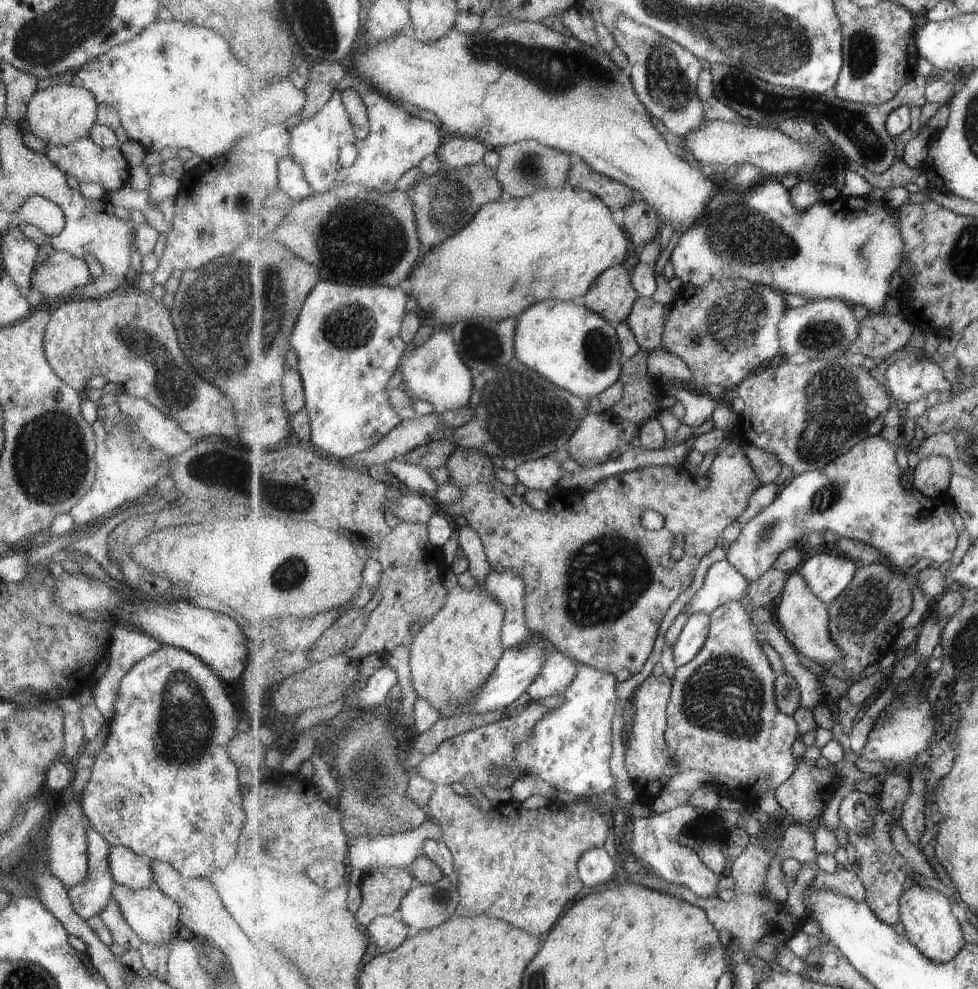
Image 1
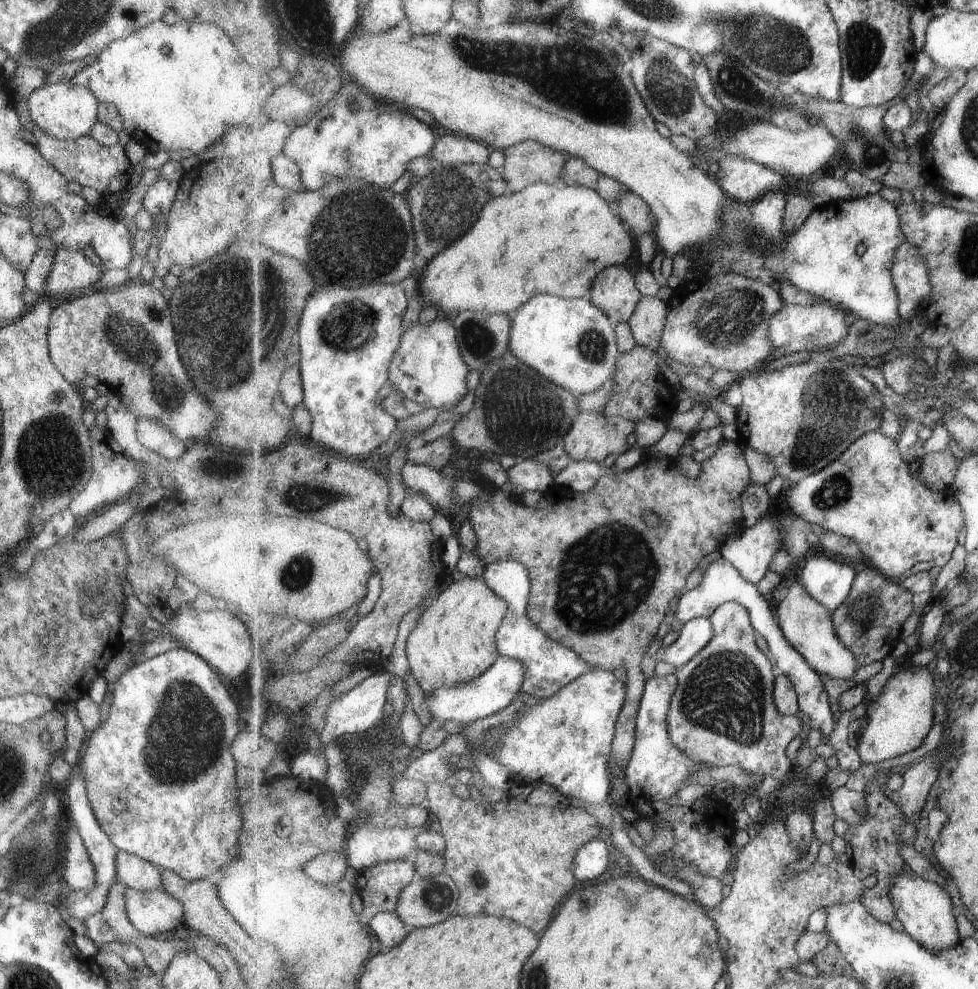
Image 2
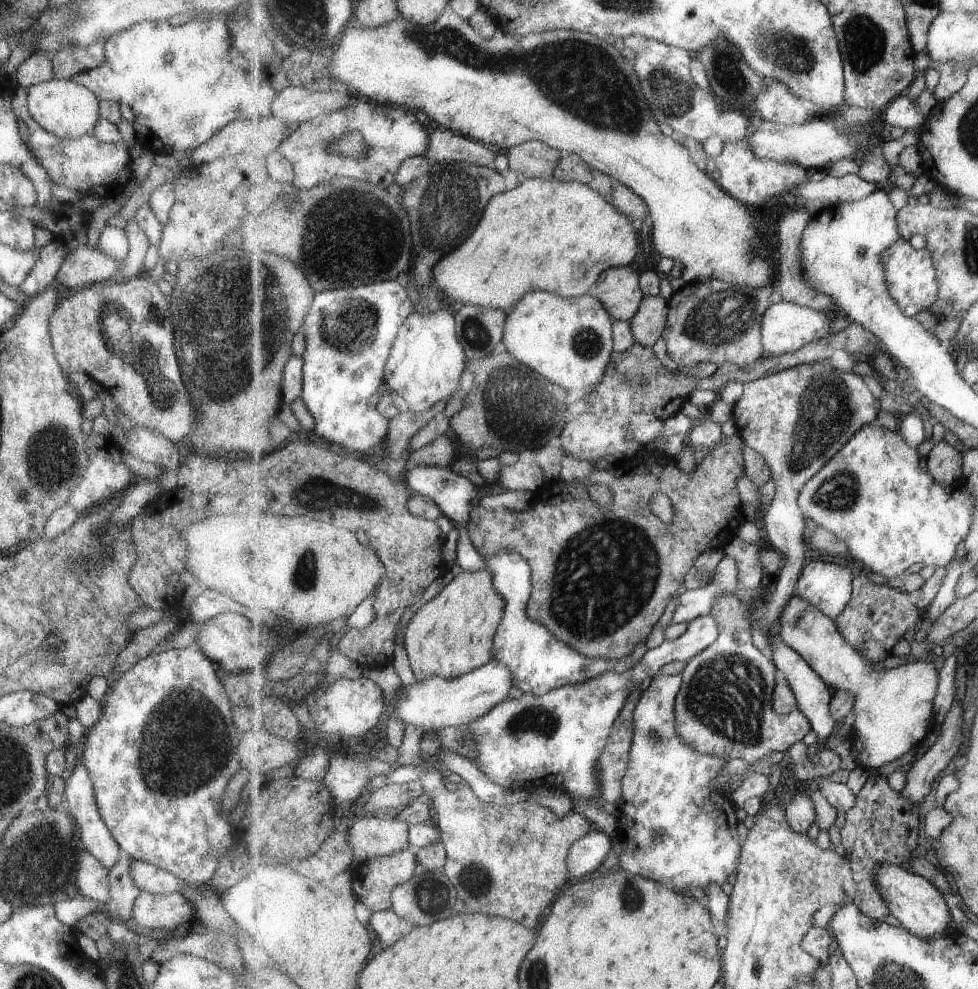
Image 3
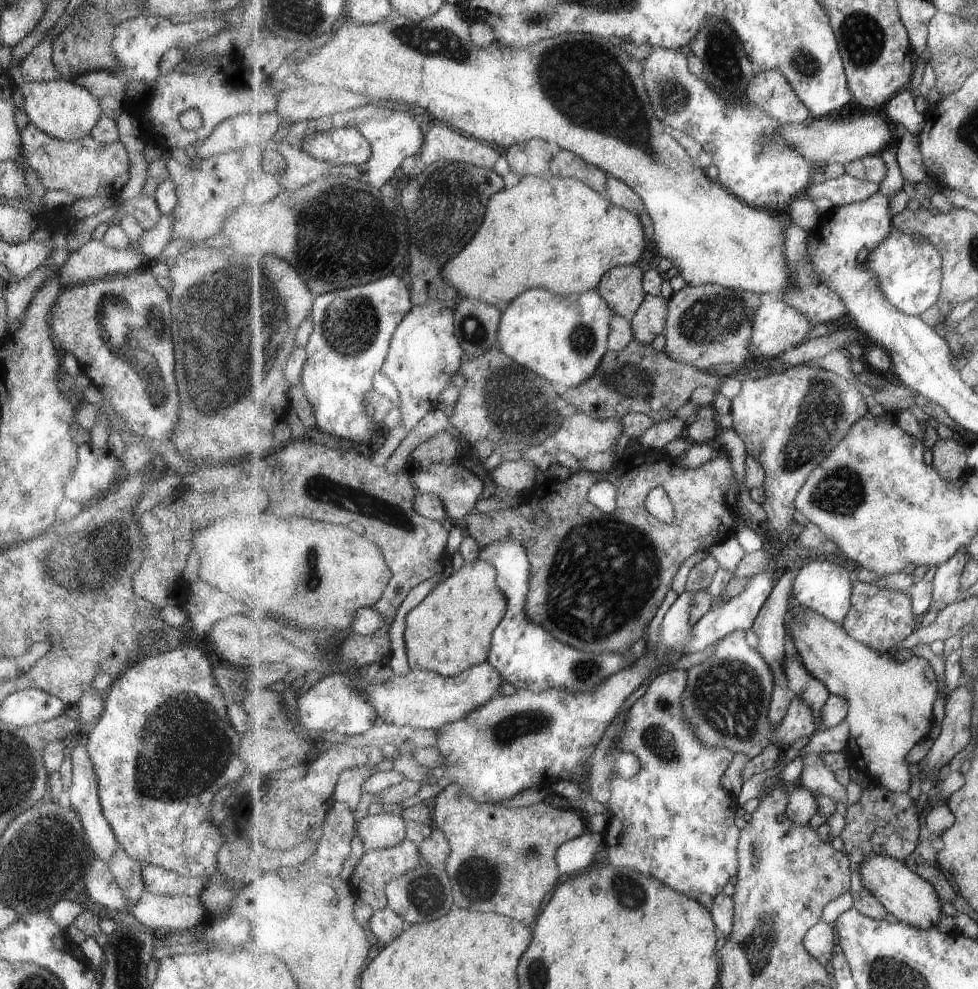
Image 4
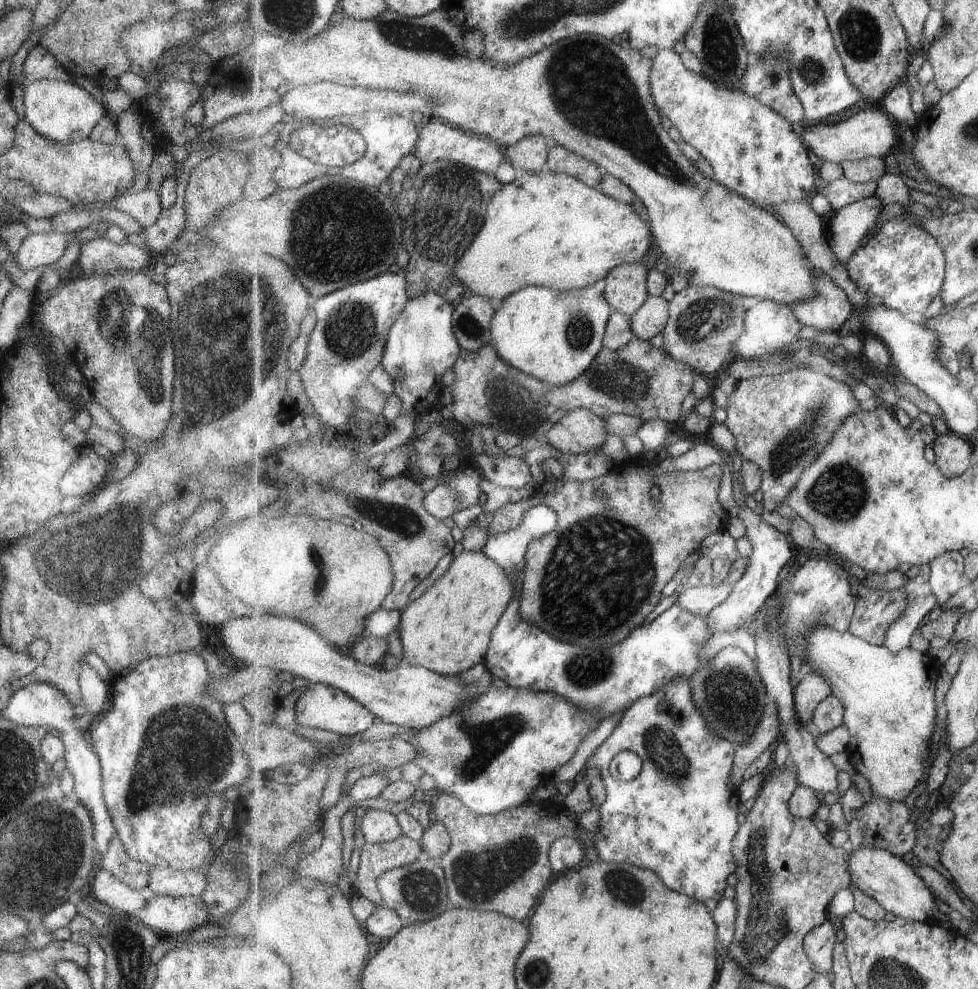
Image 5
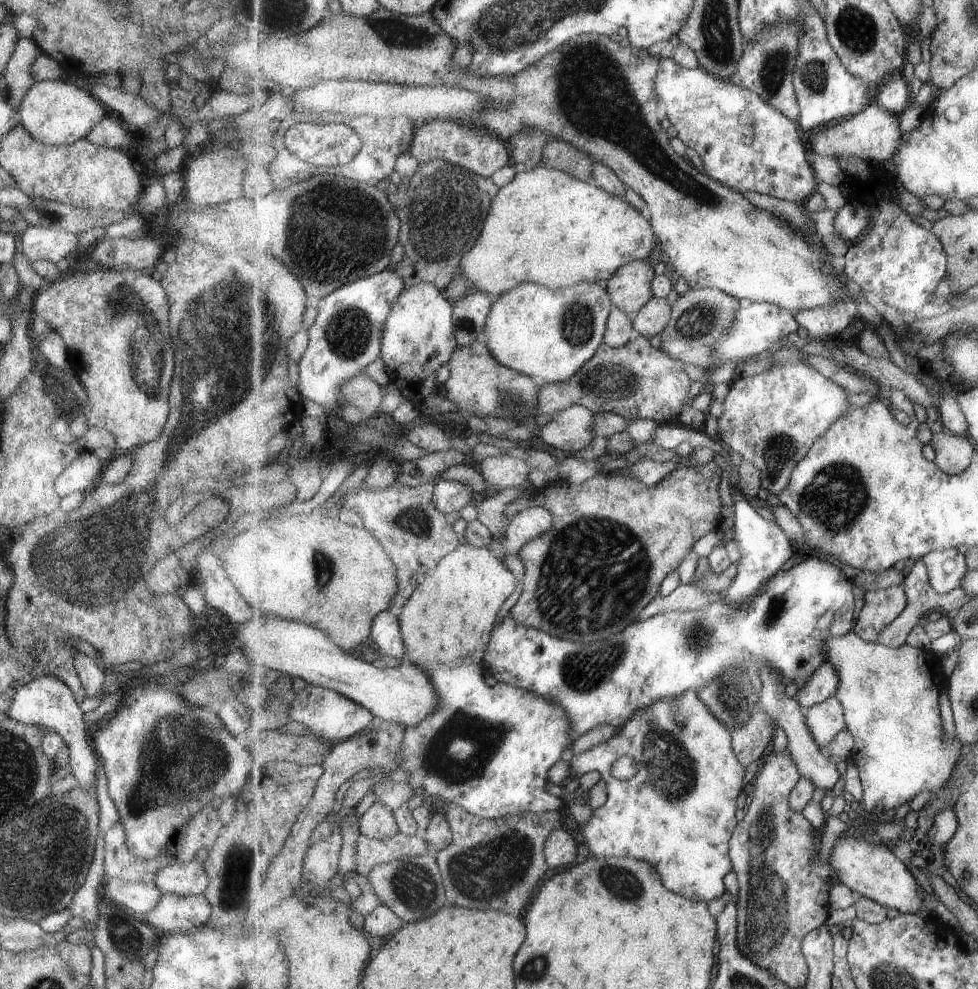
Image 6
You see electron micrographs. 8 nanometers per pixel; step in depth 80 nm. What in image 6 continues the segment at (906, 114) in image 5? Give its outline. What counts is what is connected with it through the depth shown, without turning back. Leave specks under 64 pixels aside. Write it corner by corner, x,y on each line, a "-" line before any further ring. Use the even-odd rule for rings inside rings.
903,73
895,74
885,81
880,87
877,100
885,109
898,117
909,108
909,83

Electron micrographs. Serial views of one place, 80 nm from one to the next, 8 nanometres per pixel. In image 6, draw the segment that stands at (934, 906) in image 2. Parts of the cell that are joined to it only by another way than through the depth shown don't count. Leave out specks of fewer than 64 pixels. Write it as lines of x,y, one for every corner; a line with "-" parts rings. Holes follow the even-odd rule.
854,836
835,842
829,855
829,862
838,870
840,879
859,896
867,897
882,904
886,909
895,909
899,914
915,915
925,907
923,891
914,872
903,860
899,860
889,847
872,843

